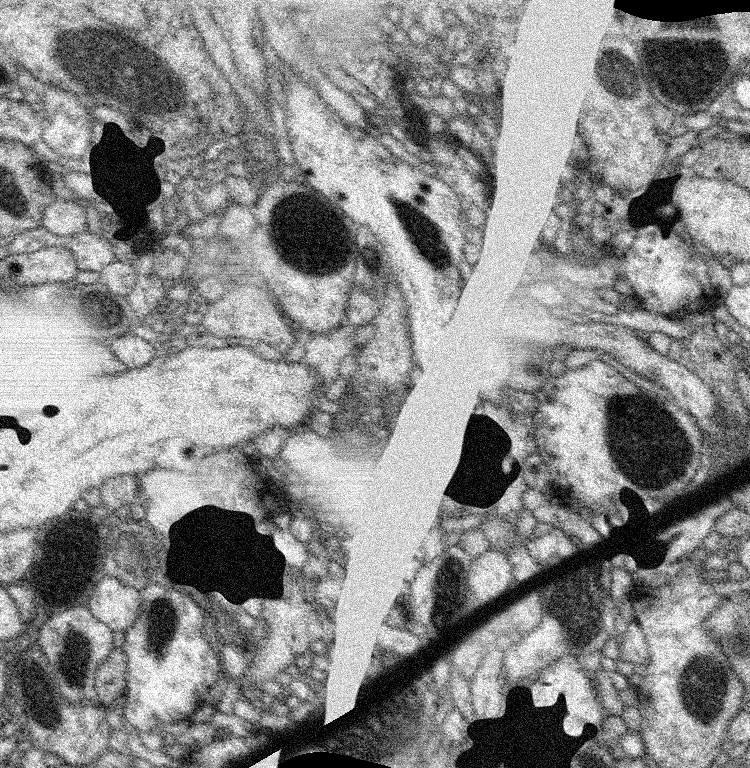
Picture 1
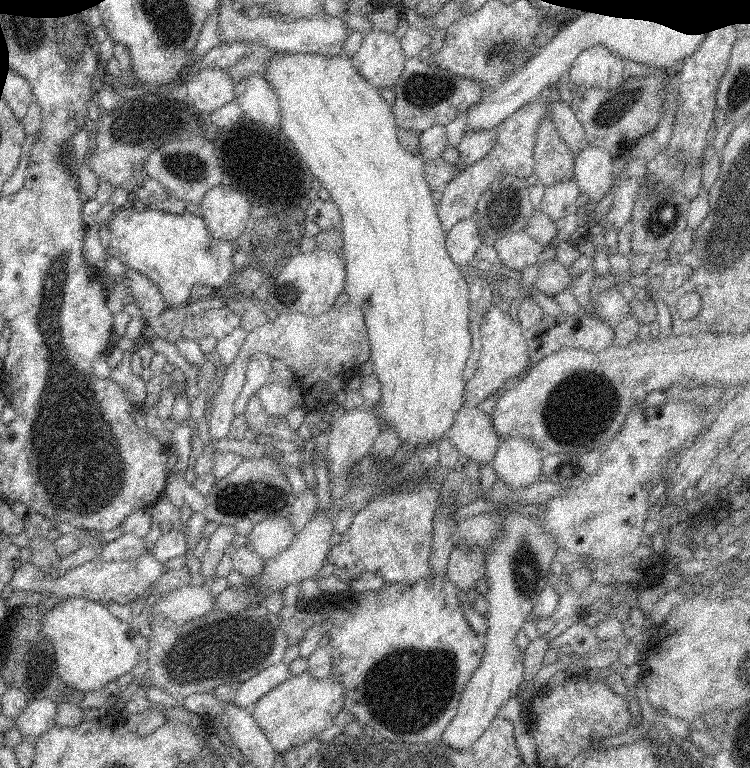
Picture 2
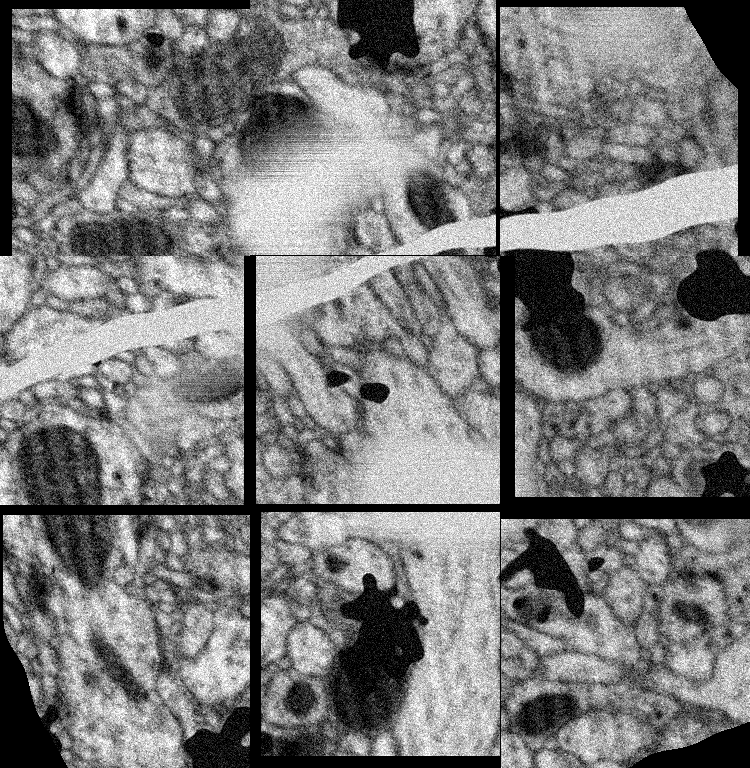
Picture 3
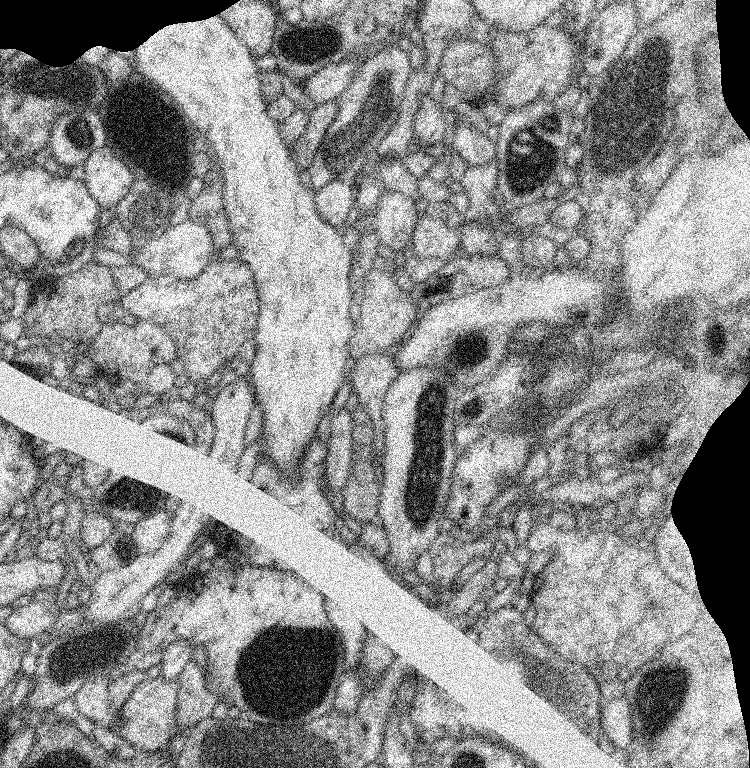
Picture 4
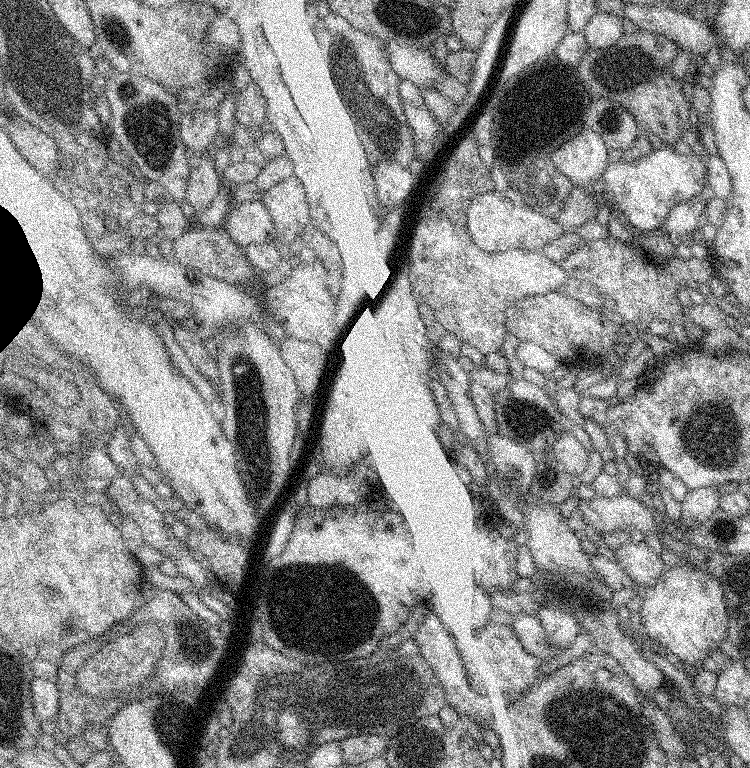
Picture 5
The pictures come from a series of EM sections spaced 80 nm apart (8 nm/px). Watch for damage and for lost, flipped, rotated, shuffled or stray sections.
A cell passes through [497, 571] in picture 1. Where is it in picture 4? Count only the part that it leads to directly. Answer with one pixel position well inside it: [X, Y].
[150, 532]

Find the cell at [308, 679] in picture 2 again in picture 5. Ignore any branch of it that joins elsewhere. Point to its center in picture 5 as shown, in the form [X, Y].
[504, 666]

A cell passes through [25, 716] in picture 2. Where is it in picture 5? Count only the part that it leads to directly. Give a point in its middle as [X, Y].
[736, 685]

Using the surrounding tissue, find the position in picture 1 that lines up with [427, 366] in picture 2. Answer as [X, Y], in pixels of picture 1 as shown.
[259, 391]

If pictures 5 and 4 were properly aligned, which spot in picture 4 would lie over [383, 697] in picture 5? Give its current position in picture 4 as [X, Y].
[233, 760]

